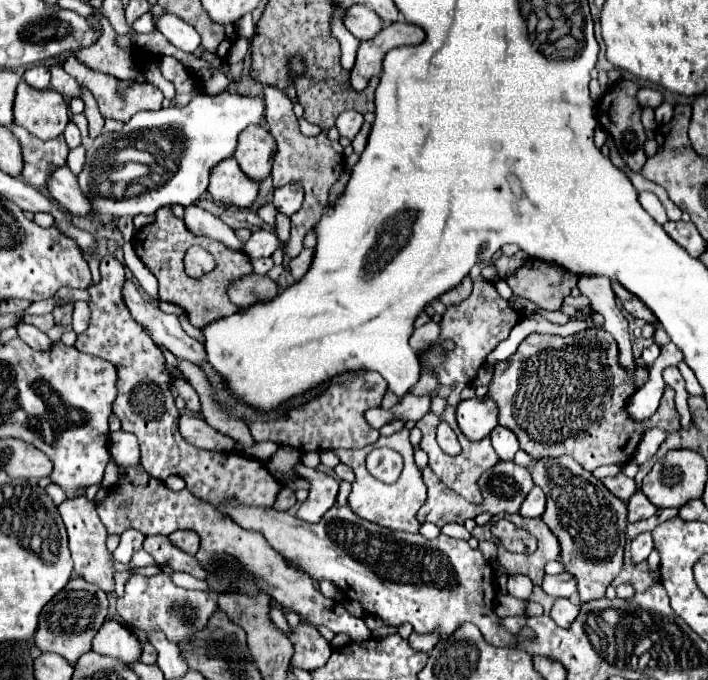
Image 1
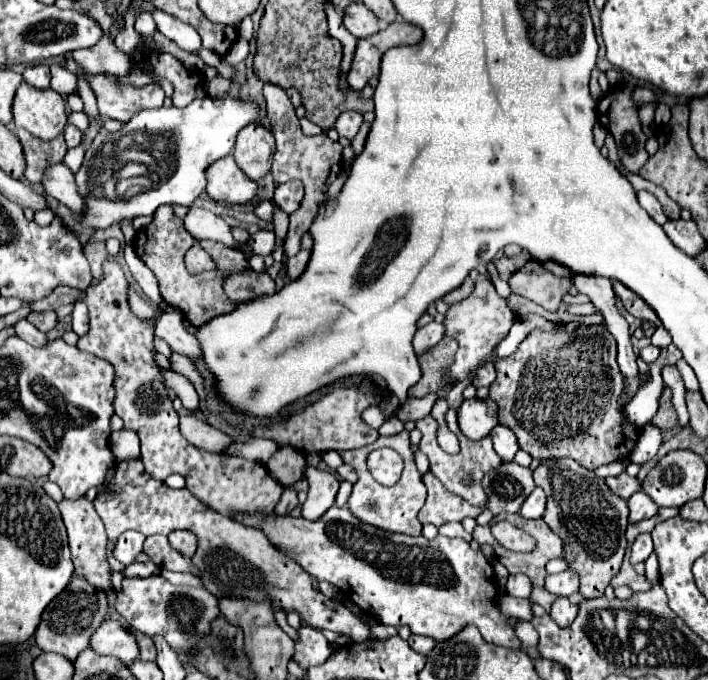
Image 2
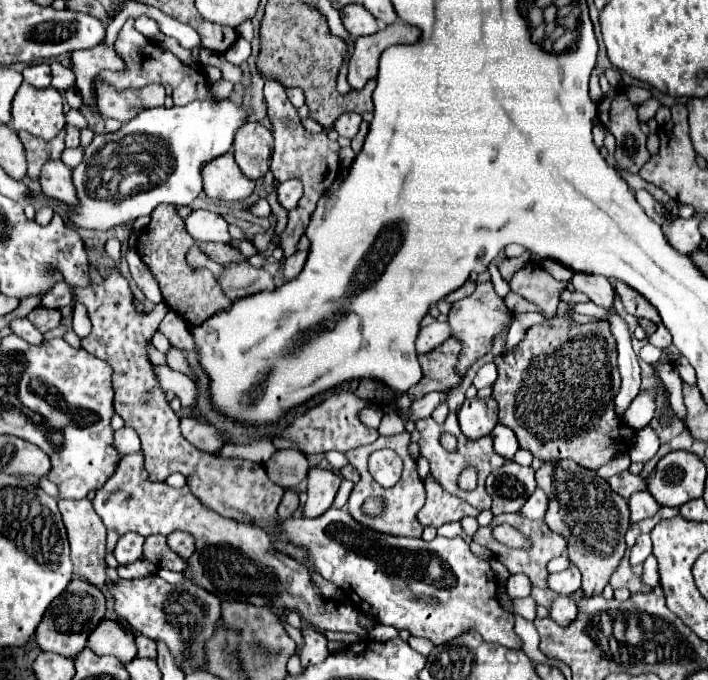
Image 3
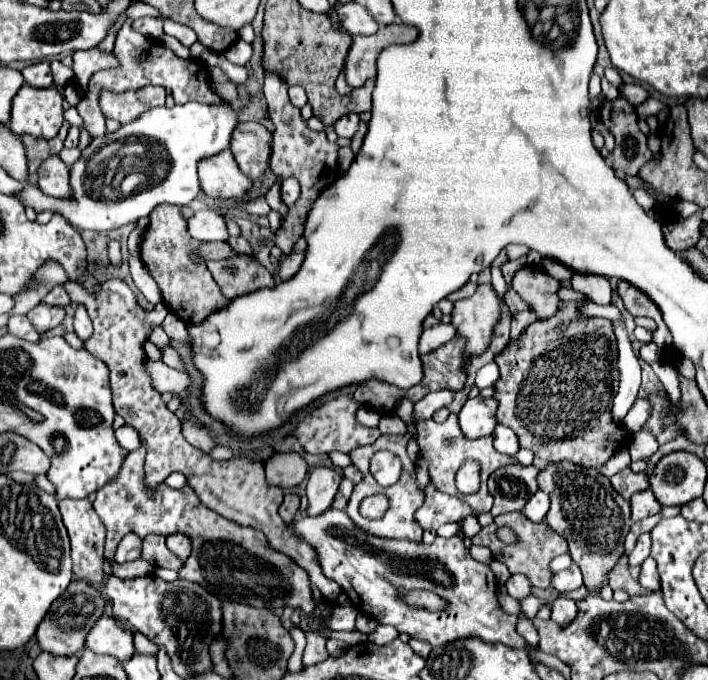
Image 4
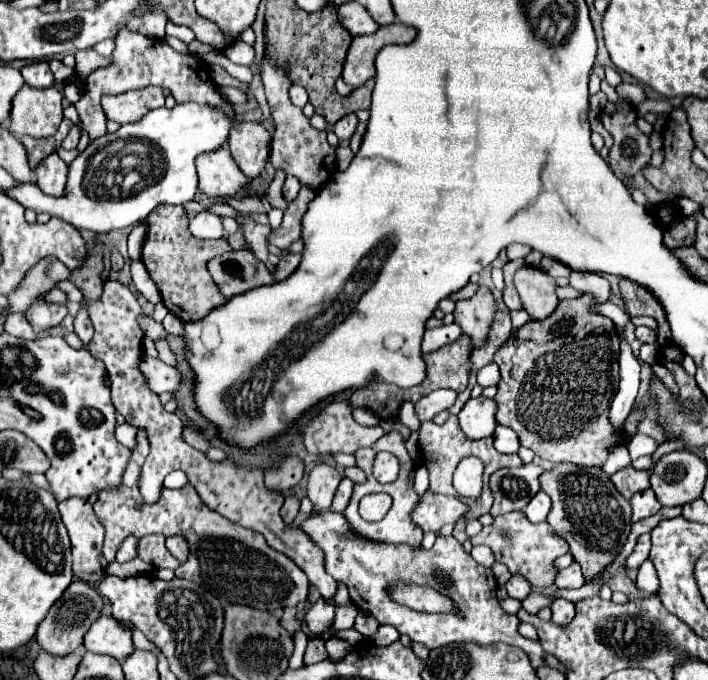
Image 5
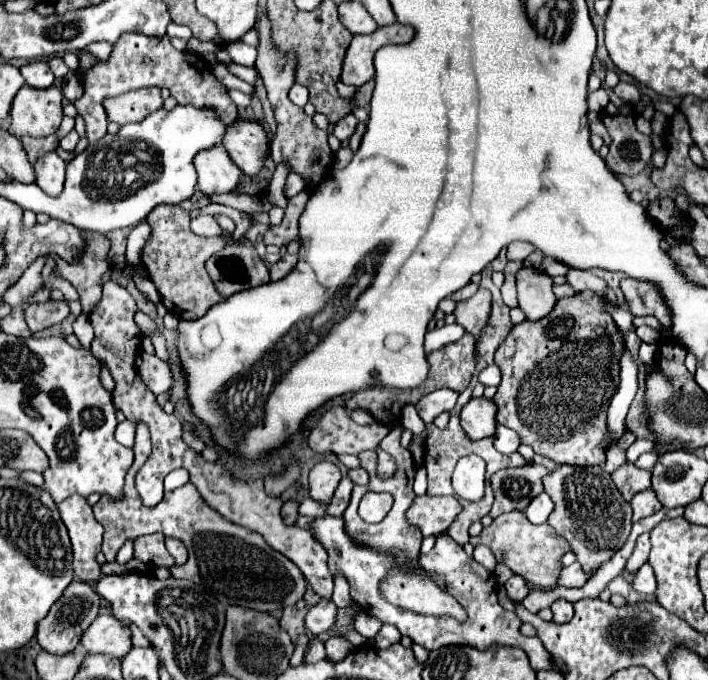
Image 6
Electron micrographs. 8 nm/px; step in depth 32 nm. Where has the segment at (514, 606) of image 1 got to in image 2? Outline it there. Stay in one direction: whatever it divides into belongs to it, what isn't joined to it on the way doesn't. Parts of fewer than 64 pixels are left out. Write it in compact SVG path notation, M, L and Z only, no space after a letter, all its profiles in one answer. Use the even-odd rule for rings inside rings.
M500 596L498 598L498 608L502 614L506 616L514 616L514 618L520 618L520 620L530 620L532 618L532 610L530 610L530 598L526 600L516 600L512 596Z

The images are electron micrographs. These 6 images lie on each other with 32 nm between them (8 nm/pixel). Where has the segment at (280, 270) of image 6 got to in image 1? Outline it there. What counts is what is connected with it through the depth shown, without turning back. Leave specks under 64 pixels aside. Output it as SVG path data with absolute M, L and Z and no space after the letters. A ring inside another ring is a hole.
M304 248L304 252L290 262L290 270L292 270L292 276L294 276L296 280L300 280L300 278L308 272L308 268L310 268L310 264L312 264L312 256L314 256L314 250Z

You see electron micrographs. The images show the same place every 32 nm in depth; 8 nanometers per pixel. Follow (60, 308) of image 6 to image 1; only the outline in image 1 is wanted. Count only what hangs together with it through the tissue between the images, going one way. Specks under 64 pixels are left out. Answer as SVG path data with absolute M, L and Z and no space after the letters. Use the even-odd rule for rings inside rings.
M46 314L46 316L24 316L24 322L36 326L36 328L40 328L42 332L48 332L48 330L54 326L52 314Z

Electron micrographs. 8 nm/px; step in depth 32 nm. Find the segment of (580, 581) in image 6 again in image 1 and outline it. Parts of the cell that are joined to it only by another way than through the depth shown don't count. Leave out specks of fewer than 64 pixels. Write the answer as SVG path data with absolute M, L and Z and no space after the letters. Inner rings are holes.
M566 572L556 576L544 576L542 590L552 598L570 598L576 592L576 580L572 580L572 576L568 576Z

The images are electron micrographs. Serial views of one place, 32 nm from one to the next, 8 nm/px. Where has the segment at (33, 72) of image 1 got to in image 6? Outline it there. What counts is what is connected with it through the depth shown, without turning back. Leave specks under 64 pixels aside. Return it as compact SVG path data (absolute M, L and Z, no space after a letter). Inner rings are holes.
M34 60L26 66L22 66L20 72L22 72L26 84L32 88L48 88L54 84L54 74L48 68L46 60Z

